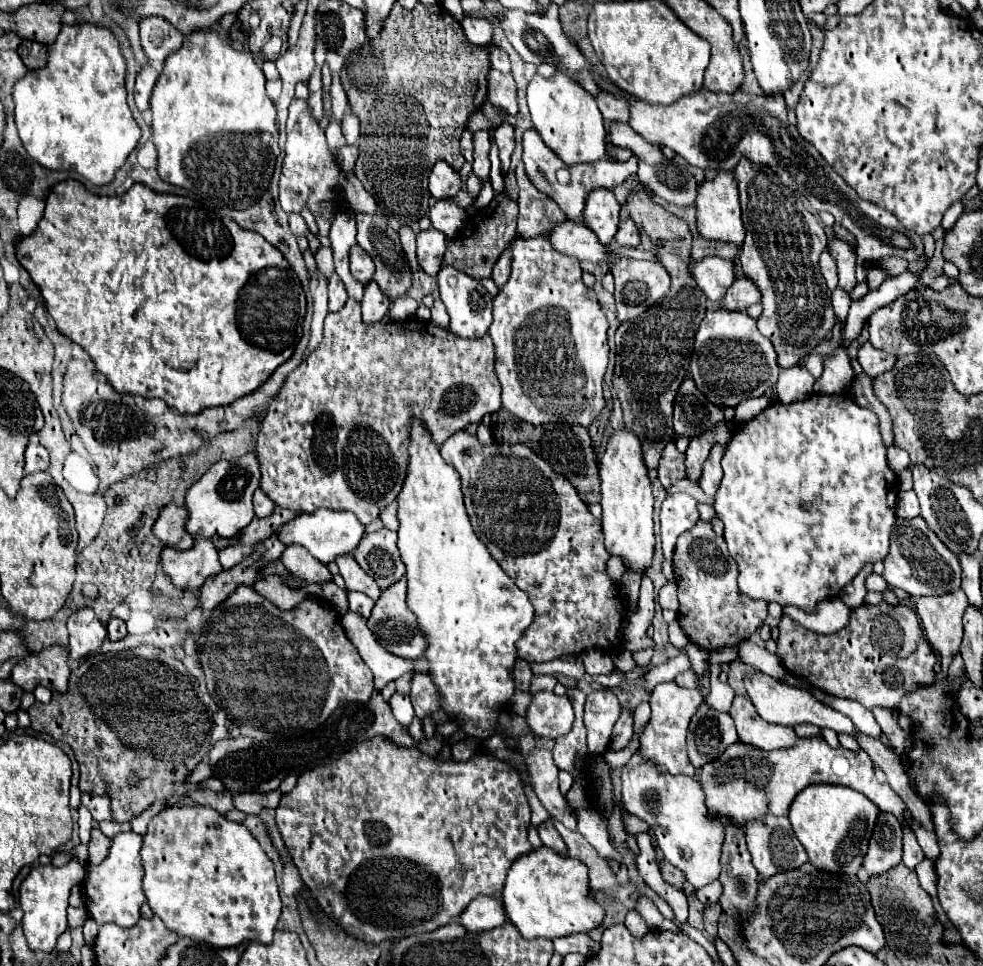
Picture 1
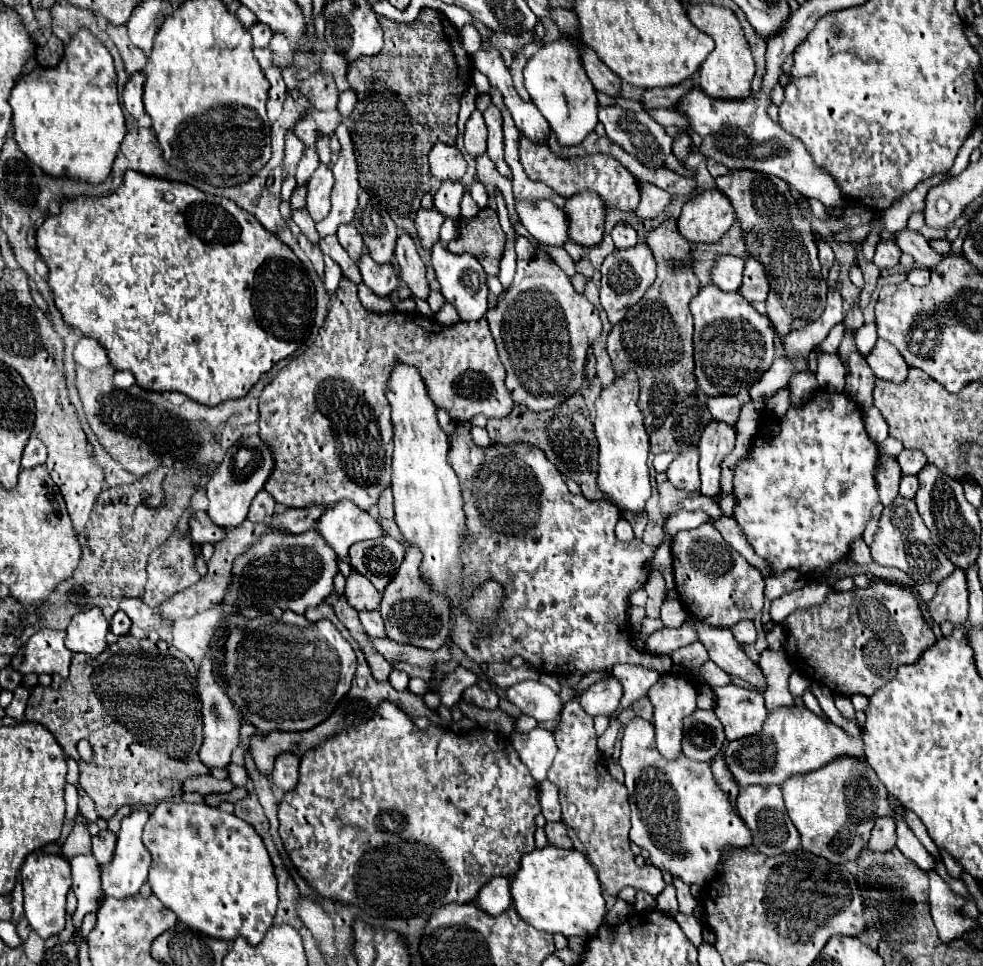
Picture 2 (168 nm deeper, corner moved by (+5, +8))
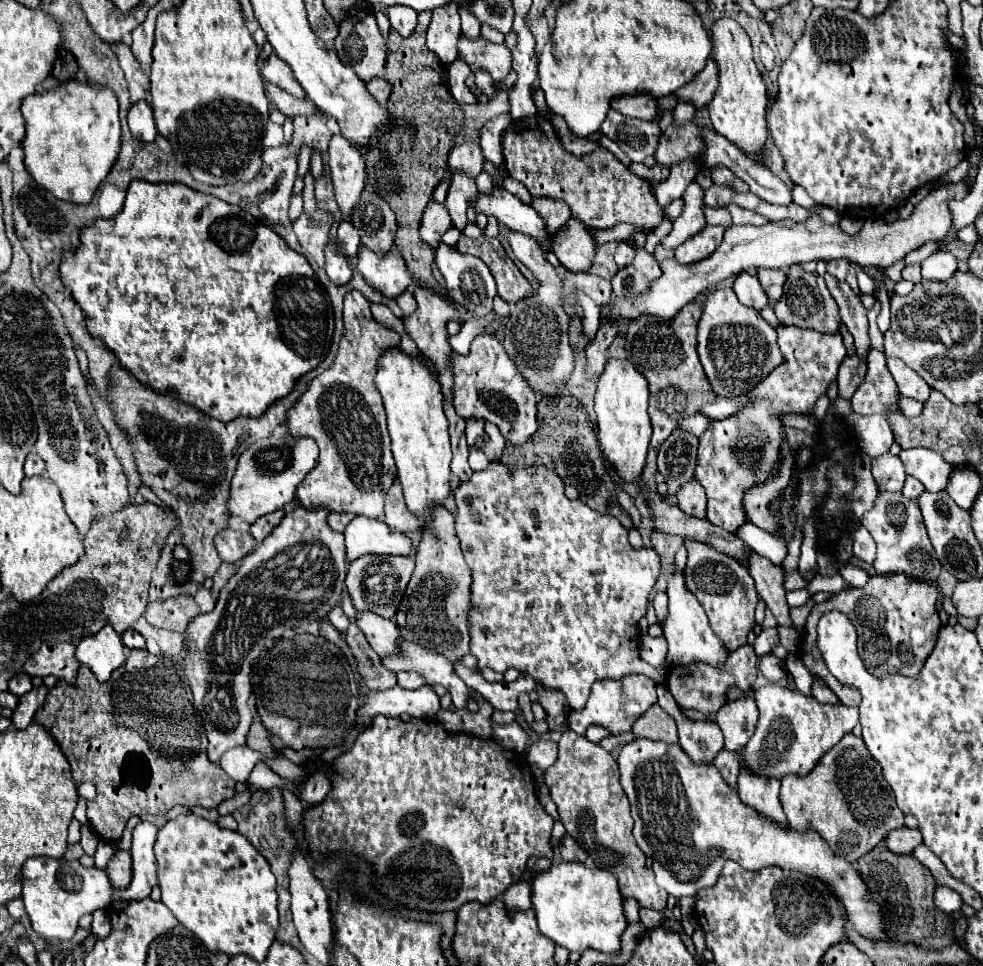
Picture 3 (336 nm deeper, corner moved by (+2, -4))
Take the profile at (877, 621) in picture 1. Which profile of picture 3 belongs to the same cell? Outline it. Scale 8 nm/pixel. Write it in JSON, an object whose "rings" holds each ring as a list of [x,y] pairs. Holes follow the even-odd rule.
{"rings":[[[875,574],[869,578],[869,582],[863,588],[845,588],[837,594],[833,594],[827,602],[815,604],[807,624],[805,634],[799,650],[799,658],[807,666],[809,672],[821,676],[825,684],[837,694],[837,698],[847,706],[859,706],[861,694],[853,686],[845,686],[829,674],[821,652],[817,650],[817,622],[819,618],[829,610],[843,612],[859,634],[859,656],[865,662],[867,670],[879,678],[885,678],[893,672],[907,674],[911,678],[919,676],[919,670],[923,668],[923,662],[927,660],[929,652],[935,646],[937,632],[941,626],[939,614],[937,614],[937,598],[939,590],[935,584],[913,580],[907,574]]]}

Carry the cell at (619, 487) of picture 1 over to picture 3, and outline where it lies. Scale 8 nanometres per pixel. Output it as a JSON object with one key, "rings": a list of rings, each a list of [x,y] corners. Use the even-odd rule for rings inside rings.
{"rings":[[[609,358],[595,394],[595,412],[599,426],[599,442],[609,464],[621,474],[621,478],[633,480],[643,474],[647,448],[651,440],[651,422],[647,414],[649,388],[647,380],[629,360]]]}

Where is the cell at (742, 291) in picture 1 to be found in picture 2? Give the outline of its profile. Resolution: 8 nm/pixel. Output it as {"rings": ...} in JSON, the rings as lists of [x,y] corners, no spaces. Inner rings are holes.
{"rings":[[[748,258],[746,260],[746,268],[744,268],[744,280],[742,286],[738,290],[738,294],[748,300],[748,302],[764,302],[766,294],[768,294],[768,282],[766,282],[766,274],[762,264],[758,264],[758,260]]]}

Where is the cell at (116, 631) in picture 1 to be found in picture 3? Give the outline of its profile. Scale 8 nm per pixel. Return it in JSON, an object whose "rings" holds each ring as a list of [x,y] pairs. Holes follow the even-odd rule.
{"rings":[[[125,630],[125,634],[123,634],[123,642],[125,642],[125,646],[127,648],[145,648],[145,638],[139,634],[139,632],[135,632],[135,630]]]}

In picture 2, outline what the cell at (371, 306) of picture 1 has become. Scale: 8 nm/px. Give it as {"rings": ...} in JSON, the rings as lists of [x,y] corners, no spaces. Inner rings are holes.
{"rings":[[[364,254],[358,260],[360,272],[362,272],[362,280],[364,284],[380,298],[388,298],[396,288],[398,288],[398,276],[396,276],[396,268],[392,266],[382,266],[376,264],[368,254]]]}

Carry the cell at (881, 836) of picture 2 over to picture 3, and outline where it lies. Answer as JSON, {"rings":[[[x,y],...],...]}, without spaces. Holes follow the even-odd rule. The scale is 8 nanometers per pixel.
{"rings":[[[897,828],[887,836],[887,848],[895,854],[911,854],[915,846],[923,844],[923,836],[917,828]]]}

